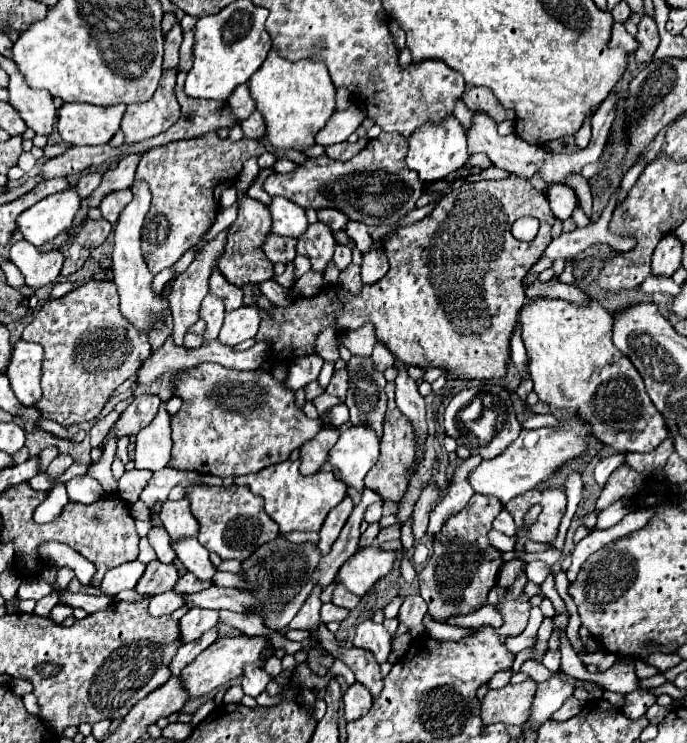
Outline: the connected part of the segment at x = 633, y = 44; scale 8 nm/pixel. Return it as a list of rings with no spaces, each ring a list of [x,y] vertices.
[[[614,22],[614,28],[612,28],[612,38],[610,38],[610,48],[624,48],[628,54],[632,54],[636,48],[638,48],[638,42],[626,32],[624,24],[620,22]]]

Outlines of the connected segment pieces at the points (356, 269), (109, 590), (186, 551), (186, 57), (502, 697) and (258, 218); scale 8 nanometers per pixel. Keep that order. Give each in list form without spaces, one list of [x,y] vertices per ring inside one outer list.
[[[350,264],[346,270],[340,272],[340,286],[346,288],[348,292],[352,292],[354,296],[360,294],[362,290],[362,280],[360,280],[360,266]]]
[[[140,560],[120,564],[106,572],[106,576],[100,584],[100,590],[106,594],[118,594],[122,590],[132,590],[138,584],[138,580],[142,578],[144,570],[146,570],[146,564],[142,564]]]
[[[182,538],[178,542],[170,542],[170,546],[188,572],[192,572],[196,578],[212,580],[216,568],[208,560],[208,550],[204,550],[196,538]]]
[[[194,30],[184,32],[184,40],[180,46],[180,68],[178,70],[190,70],[192,68],[192,50],[194,50]]]
[[[526,680],[522,684],[508,684],[500,690],[488,690],[482,700],[482,722],[496,724],[526,724],[530,718],[532,698],[536,694],[536,682]]]
[[[248,196],[242,198],[240,202],[240,210],[238,210],[238,218],[236,222],[228,228],[228,242],[226,242],[226,250],[224,256],[220,258],[218,270],[222,272],[222,276],[242,288],[244,284],[260,284],[262,280],[270,280],[274,274],[274,264],[266,258],[262,244],[266,242],[266,236],[272,232],[272,218],[270,218],[270,210],[268,206],[264,206],[258,200],[252,200]]]

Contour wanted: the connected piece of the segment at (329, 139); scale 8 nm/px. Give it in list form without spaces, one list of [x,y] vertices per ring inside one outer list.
[[[356,106],[344,112],[334,112],[332,118],[326,122],[326,126],[318,132],[314,142],[320,146],[332,146],[336,142],[344,142],[360,126],[364,118],[366,118],[364,110]]]

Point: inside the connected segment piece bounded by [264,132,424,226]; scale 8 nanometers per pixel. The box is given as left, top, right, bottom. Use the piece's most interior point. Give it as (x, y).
(375, 187)

